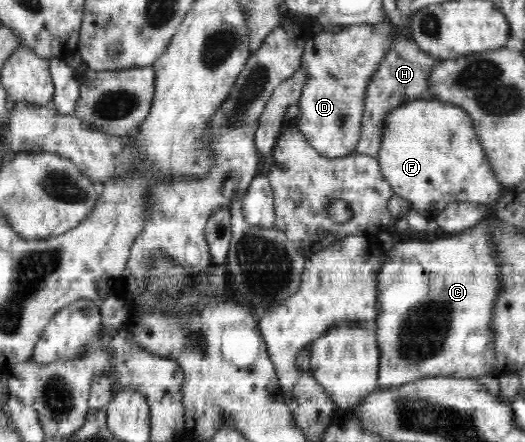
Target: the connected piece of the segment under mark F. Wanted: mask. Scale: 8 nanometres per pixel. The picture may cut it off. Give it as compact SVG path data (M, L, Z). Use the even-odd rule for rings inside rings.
M421 97L394 107L384 119L382 145L377 161L382 176L393 187L394 193L411 204L411 210L422 213L431 220L436 218L449 204L464 202L484 204L492 208L506 190L498 182L491 169L478 134L474 130L474 120L462 107L444 103L428 97Z

